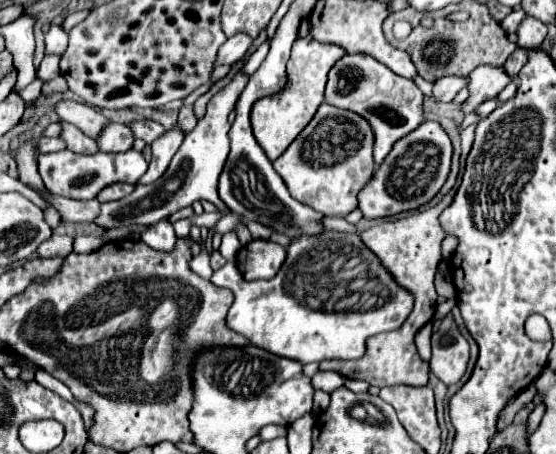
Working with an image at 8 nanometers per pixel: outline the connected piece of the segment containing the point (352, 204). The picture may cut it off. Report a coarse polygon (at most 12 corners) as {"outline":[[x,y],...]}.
{"outline":[[321,103],[275,159],[291,197],[333,217],[357,209],[373,131]]}

